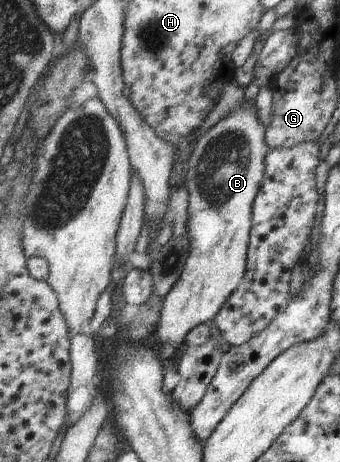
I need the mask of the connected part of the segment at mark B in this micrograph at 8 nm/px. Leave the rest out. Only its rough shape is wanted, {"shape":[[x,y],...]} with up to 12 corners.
{"shape":[[242,101],[198,139],[184,273],[161,344],[186,344],[247,274],[271,149]]}

